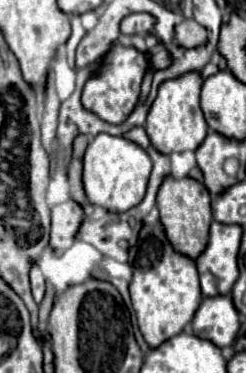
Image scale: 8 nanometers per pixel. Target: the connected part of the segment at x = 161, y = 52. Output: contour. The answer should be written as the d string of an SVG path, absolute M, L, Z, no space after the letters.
M114 43L112 49L100 59L100 67L94 75L90 75L90 79L84 85L82 91L82 105L86 111L96 113L102 121L112 123L112 125L120 125L128 119L128 115L134 111L134 107L138 105L138 97L140 97L140 85L142 79L146 75L146 71L160 71L172 65L172 55L166 49L164 43L156 43L154 47L148 49L150 59L146 59L146 53L138 51L136 47L126 47L120 43Z

